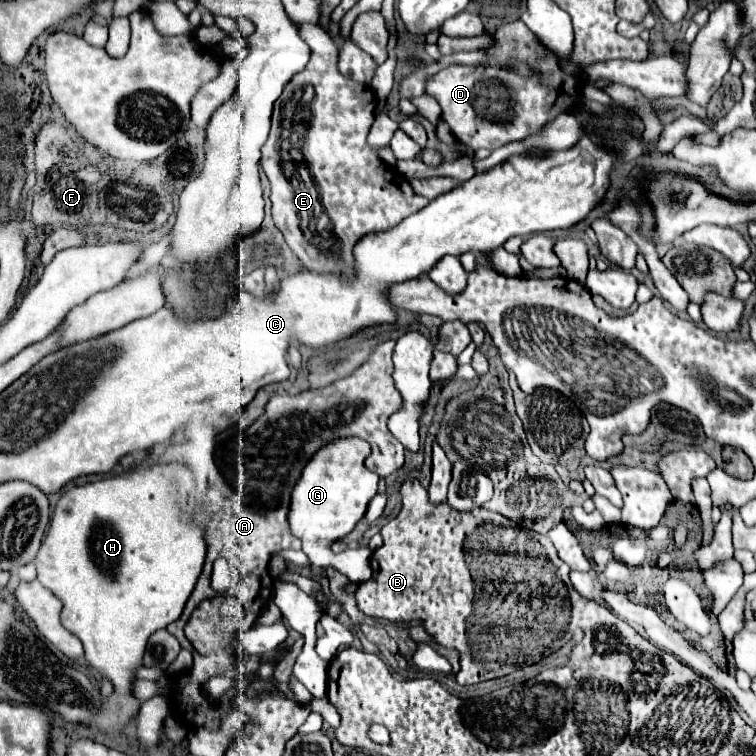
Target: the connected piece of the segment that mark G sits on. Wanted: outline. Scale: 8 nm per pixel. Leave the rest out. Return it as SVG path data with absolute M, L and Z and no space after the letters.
M340 438L324 444L302 470L296 486L290 494L288 524L290 532L302 542L302 550L308 554L314 566L326 568L332 560L330 546L352 532L366 512L370 498L378 490L380 476L364 466L370 454L370 444L362 438Z

